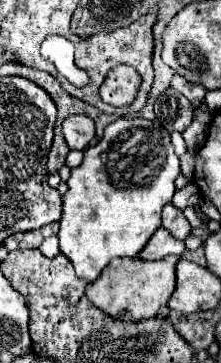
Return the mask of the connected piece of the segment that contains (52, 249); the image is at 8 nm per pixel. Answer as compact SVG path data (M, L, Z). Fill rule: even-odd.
M51 235L51 237L47 237L43 243L41 243L41 253L45 255L45 257L55 257L57 253L59 253L59 239L57 239L57 235Z

